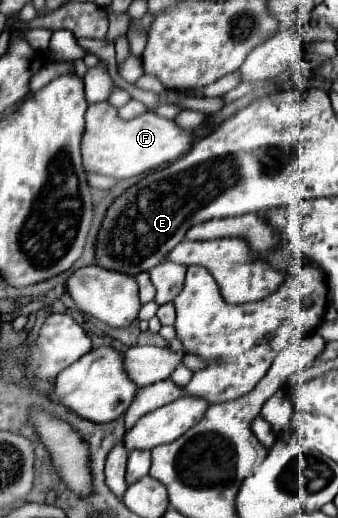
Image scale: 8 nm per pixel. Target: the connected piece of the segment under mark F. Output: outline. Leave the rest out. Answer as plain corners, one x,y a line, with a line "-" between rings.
107,101
89,105
85,113
85,135
81,143
83,167
87,171
109,175
115,179
127,179
151,171
163,163
171,163
177,157
185,155
193,141
197,139
195,131
181,129
175,119
159,117
153,111
147,111
135,119
123,121
117,117
117,109

